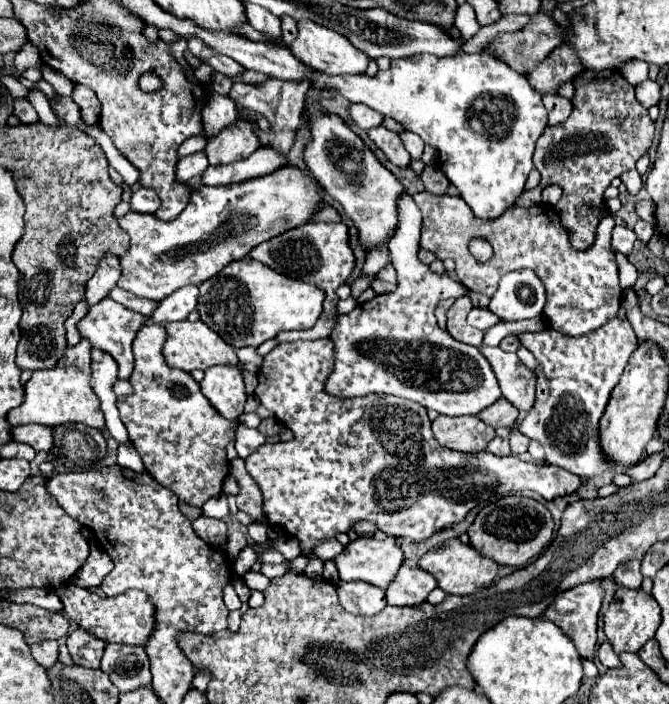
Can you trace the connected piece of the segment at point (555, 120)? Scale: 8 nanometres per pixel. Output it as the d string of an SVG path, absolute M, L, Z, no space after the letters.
M544 96L544 106L548 110L548 126L562 124L572 114L572 102L562 96Z

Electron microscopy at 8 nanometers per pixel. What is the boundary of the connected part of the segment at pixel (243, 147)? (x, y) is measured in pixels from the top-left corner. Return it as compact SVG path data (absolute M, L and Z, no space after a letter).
M238 120L234 126L226 128L214 140L208 140L208 160L212 164L230 164L234 160L242 160L260 148L258 138L254 136L256 124L248 120Z

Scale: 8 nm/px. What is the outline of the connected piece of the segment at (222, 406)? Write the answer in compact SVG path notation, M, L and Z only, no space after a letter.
M212 366L200 382L202 394L228 420L238 420L244 412L246 392L240 366Z

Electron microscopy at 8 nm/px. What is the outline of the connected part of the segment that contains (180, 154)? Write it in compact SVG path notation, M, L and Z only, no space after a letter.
M192 136L185 140L178 148L177 157L178 159L184 158L194 152L204 150L206 147L206 139L202 136Z

